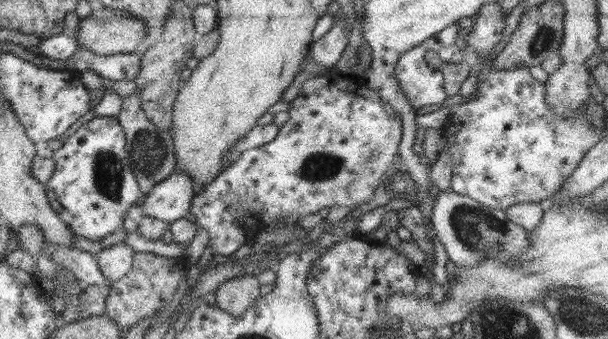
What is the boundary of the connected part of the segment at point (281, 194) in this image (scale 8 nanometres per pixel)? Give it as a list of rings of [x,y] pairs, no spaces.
[[[317,75],[314,78],[308,79],[303,84],[303,87],[301,87],[299,95],[297,95],[293,101],[289,102],[287,121],[284,125],[279,127],[279,133],[273,141],[244,151],[237,162],[221,171],[221,173],[208,184],[197,188],[197,192],[193,195],[191,200],[190,213],[193,213],[195,216],[195,221],[193,223],[196,225],[197,231],[201,231],[202,229],[207,231],[207,235],[209,235],[208,245],[211,246],[215,254],[232,257],[246,251],[246,246],[243,246],[243,243],[247,243],[249,230],[255,228],[259,220],[267,224],[280,224],[277,219],[283,217],[286,225],[289,226],[292,223],[298,223],[297,219],[299,219],[299,217],[311,215],[311,213],[317,213],[320,210],[326,212],[330,207],[333,207],[333,205],[360,205],[372,199],[375,188],[379,185],[379,181],[381,181],[381,177],[385,175],[385,171],[391,167],[393,161],[400,155],[402,118],[398,111],[396,111],[395,116],[391,116],[385,112],[383,108],[383,103],[385,101],[379,97],[379,94],[373,91],[367,91],[367,95],[369,95],[369,97],[365,97],[365,95],[361,95],[361,93],[357,93],[357,91],[349,91],[349,89],[343,91],[343,89],[337,87],[337,81],[331,81],[331,79],[322,75]]]

